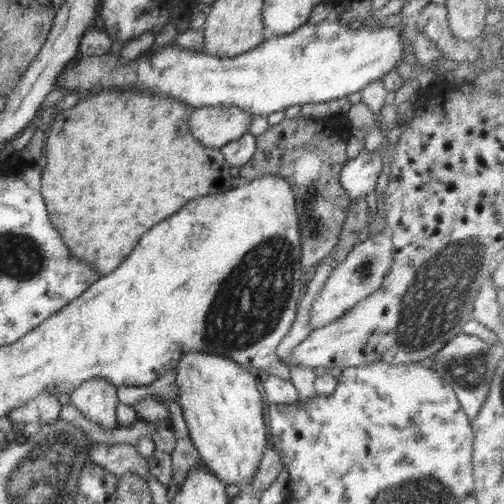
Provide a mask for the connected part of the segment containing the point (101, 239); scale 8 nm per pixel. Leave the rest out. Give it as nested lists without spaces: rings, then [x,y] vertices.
[[[105,91],[96,96],[81,98],[78,104],[73,108],[59,112],[52,124],[49,126],[49,136],[46,140],[45,156],[48,156],[48,164],[43,170],[41,178],[41,195],[46,202],[48,208],[48,216],[50,222],[54,226],[58,226],[58,234],[64,242],[64,246],[68,246],[70,254],[74,258],[88,262],[88,266],[92,266],[100,277],[110,274],[122,261],[132,253],[134,244],[140,240],[140,236],[144,232],[148,232],[154,224],[162,222],[164,218],[172,216],[177,210],[180,210],[186,202],[194,200],[194,198],[206,195],[218,195],[231,190],[232,184],[230,178],[230,168],[220,149],[210,148],[200,144],[192,134],[188,127],[187,120],[191,112],[190,106],[184,105],[176,98],[166,98],[160,94],[144,93],[143,91],[127,91],[115,93]]]

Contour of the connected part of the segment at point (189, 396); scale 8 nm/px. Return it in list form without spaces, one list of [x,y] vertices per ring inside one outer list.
[[[188,352],[176,364],[176,383],[178,383],[178,400],[182,408],[190,438],[201,460],[219,479],[235,484],[241,489],[252,482],[258,464],[269,446],[266,438],[266,422],[262,415],[262,394],[256,387],[255,376],[244,370],[237,362],[220,354],[206,352]]]

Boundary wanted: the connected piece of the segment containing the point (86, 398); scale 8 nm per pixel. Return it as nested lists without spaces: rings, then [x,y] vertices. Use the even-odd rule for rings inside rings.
[[[92,378],[70,392],[70,402],[92,422],[114,430],[119,425],[117,387],[102,378]]]

